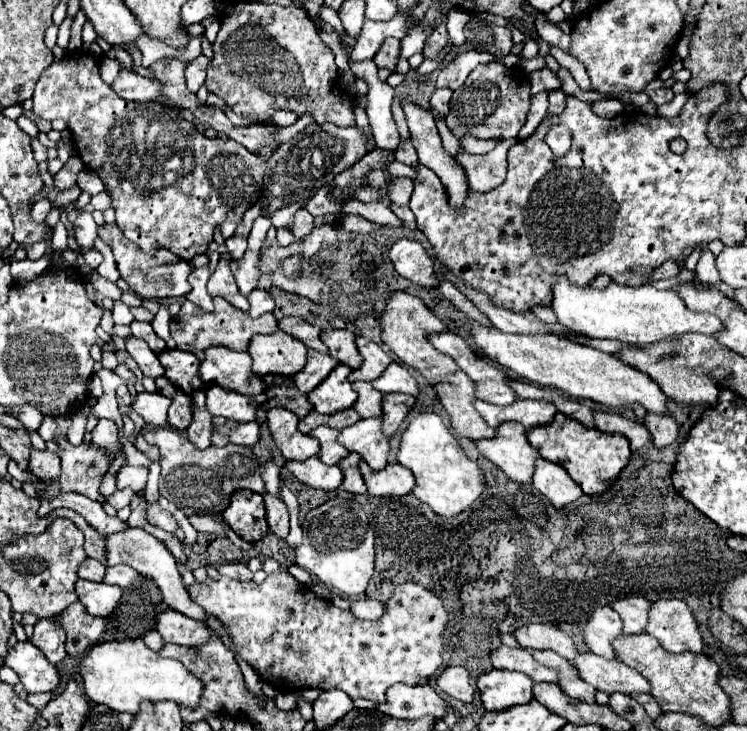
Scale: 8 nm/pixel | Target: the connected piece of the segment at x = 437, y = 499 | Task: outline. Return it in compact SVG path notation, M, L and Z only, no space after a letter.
M420 414L410 422L406 432L402 434L398 462L412 470L416 478L412 494L442 518L458 516L460 512L470 508L470 504L476 502L484 490L482 470L464 454L438 414Z

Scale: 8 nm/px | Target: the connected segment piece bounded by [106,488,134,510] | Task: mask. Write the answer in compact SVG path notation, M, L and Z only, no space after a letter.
M124 488L124 490L116 490L116 492L114 492L112 496L108 496L106 500L108 500L116 510L120 510L120 508L124 508L124 506L130 504L132 496L134 496L134 492L130 492L130 488Z

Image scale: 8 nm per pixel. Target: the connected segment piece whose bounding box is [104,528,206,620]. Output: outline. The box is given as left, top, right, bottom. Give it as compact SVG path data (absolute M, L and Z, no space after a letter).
M126 528L122 532L114 532L106 536L106 546L104 546L104 558L108 566L116 566L116 564L128 564L134 570L138 570L142 576L154 580L154 584L158 586L162 600L172 608L182 612L188 618L196 618L196 620L206 620L206 612L194 604L188 596L188 590L182 586L180 574L176 570L176 560L174 556L168 552L168 548L156 540L154 536L150 536L148 532L140 530L140 528Z

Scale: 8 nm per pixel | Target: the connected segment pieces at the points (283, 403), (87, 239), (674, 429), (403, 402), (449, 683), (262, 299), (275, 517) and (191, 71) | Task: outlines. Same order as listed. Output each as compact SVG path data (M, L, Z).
M268 374L268 376L264 376L264 382L268 384L268 388L266 388L268 400L266 400L264 408L274 408L274 406L288 408L298 418L304 418L312 410L308 394L300 392L300 388L294 384L292 378Z
M80 212L78 218L74 220L74 232L76 232L76 242L80 246L92 246L94 240L98 238L98 232L96 232L96 222L92 220L92 214L90 212Z
M646 414L646 428L650 430L656 448L666 448L678 438L678 426L672 416Z
M386 394L382 400L382 410L384 410L384 434L394 436L406 418L406 414L412 410L414 398L408 394Z
M450 666L450 668L446 668L438 676L436 684L448 696L452 696L456 700L462 700L462 702L472 702L474 700L476 688L472 686L472 676L470 676L468 668L464 668L464 666Z
M256 288L256 290L248 296L248 302L250 302L248 314L250 314L252 318L258 318L258 316L274 310L274 300L270 298L268 292L264 292L264 290L260 290L260 288Z
M264 494L264 504L266 504L266 520L268 520L270 532L278 534L280 538L286 538L288 536L288 518L290 518L286 504L272 494Z
M196 62L188 64L188 68L186 68L186 82L188 82L188 86L190 86L190 82L194 86L200 86L200 84L204 84L204 80L206 80L204 66L202 64L196 64Z

